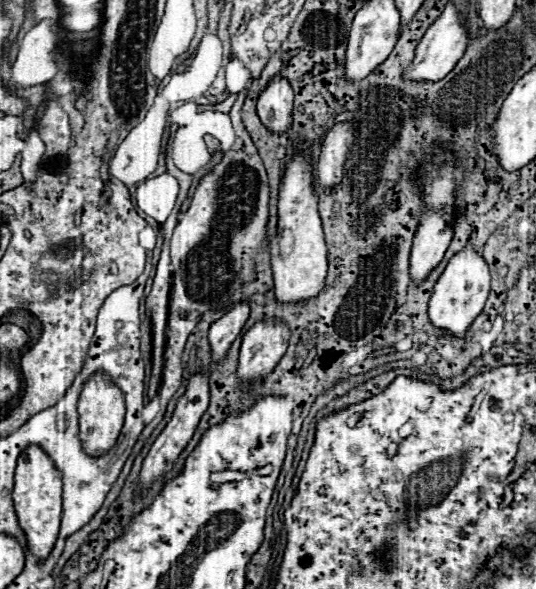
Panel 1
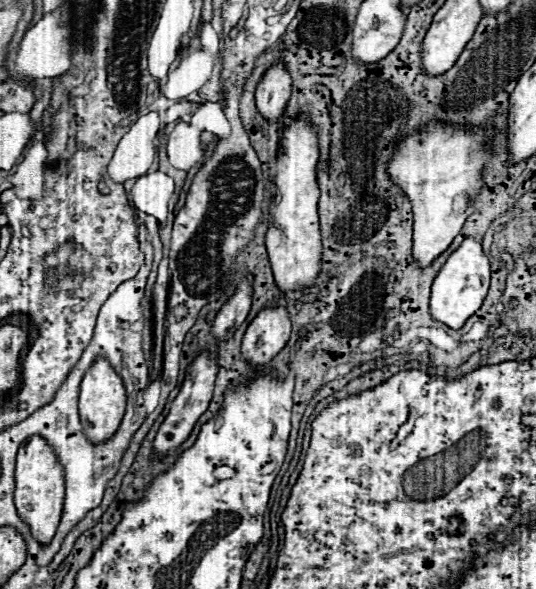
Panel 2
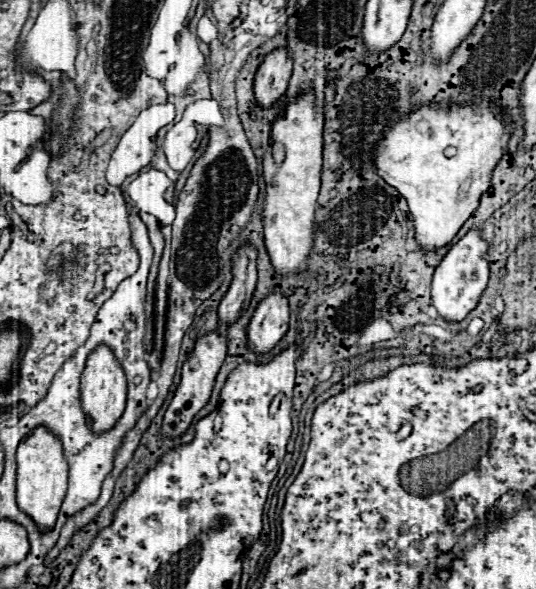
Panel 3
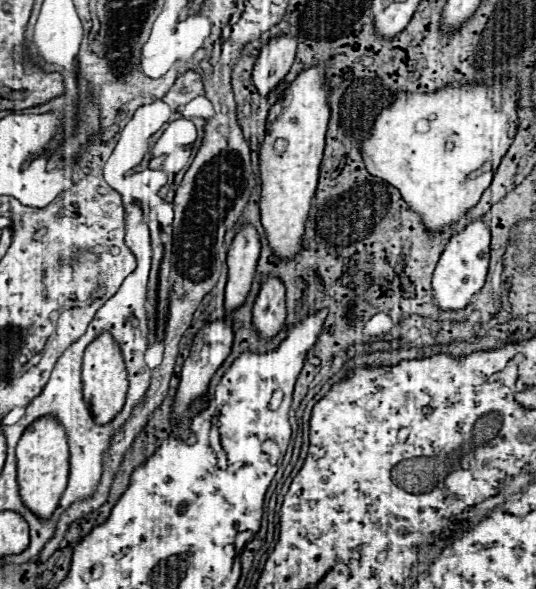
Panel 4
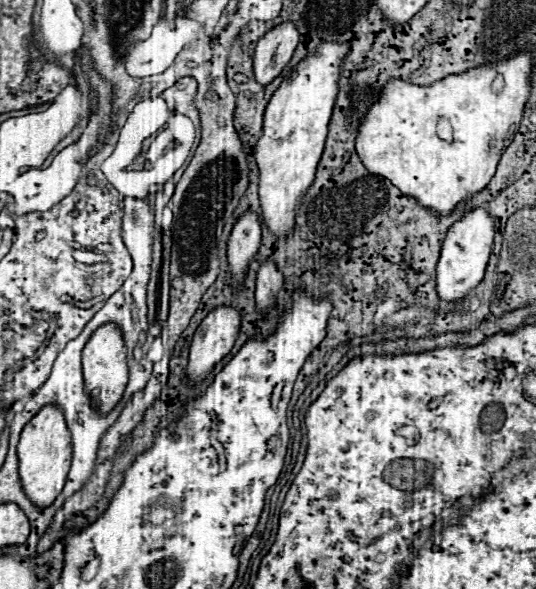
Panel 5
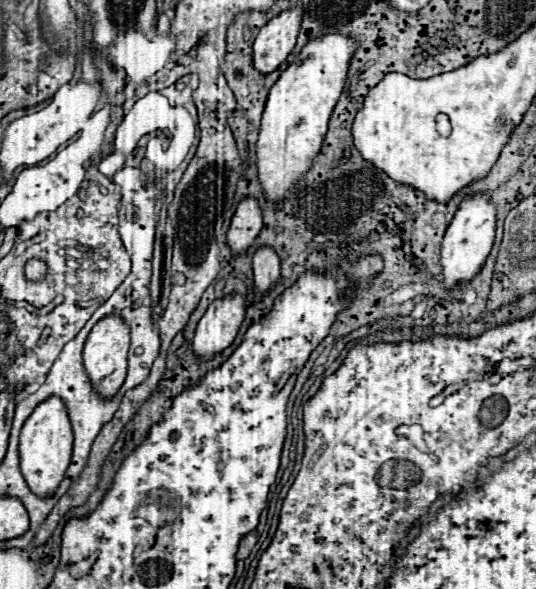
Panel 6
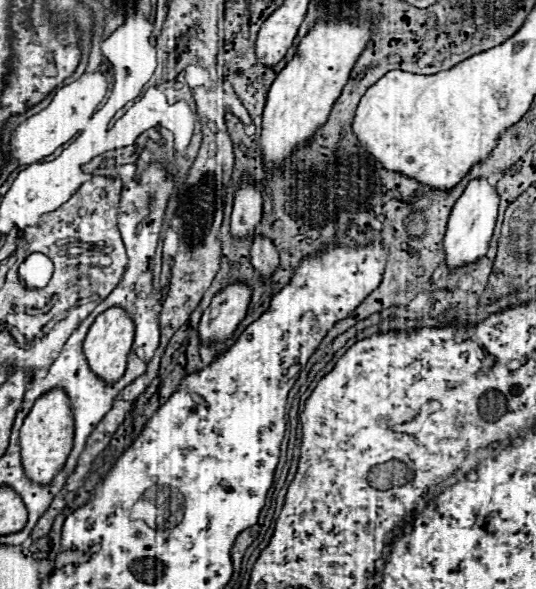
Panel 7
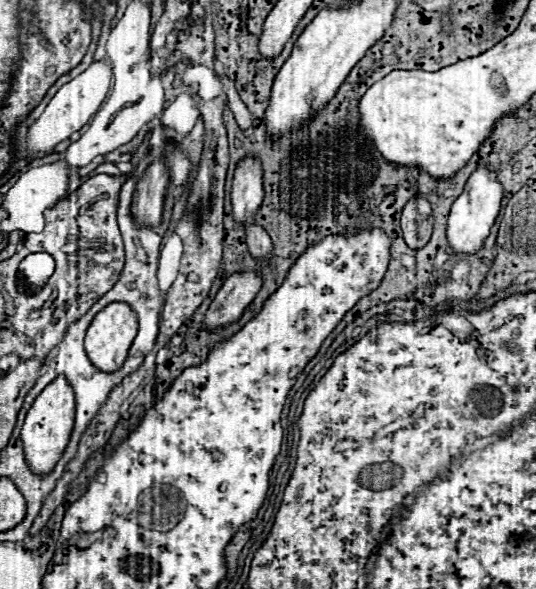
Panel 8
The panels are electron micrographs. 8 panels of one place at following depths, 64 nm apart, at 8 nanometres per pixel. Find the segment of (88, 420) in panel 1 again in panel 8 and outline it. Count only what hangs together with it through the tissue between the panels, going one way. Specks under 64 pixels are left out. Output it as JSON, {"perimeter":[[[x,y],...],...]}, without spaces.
{"perimeter":[[[124,302],[108,304],[104,310],[100,310],[94,316],[94,320],[86,332],[84,348],[86,348],[90,362],[102,372],[116,372],[118,368],[122,368],[124,360],[128,358],[128,350],[130,350],[130,344],[132,344],[136,332],[138,332],[138,322],[136,322],[136,314],[130,310],[130,306]]]}

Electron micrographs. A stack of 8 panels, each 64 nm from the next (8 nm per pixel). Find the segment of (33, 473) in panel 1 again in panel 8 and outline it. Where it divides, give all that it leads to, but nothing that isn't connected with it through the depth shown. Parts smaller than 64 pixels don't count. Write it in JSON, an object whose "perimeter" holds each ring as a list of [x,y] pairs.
{"perimeter":[[[58,376],[34,400],[22,426],[20,440],[24,444],[24,456],[30,472],[34,472],[36,476],[46,476],[54,470],[56,462],[62,458],[62,452],[70,442],[72,428],[74,428],[74,392],[68,386],[68,382],[62,376]]]}

